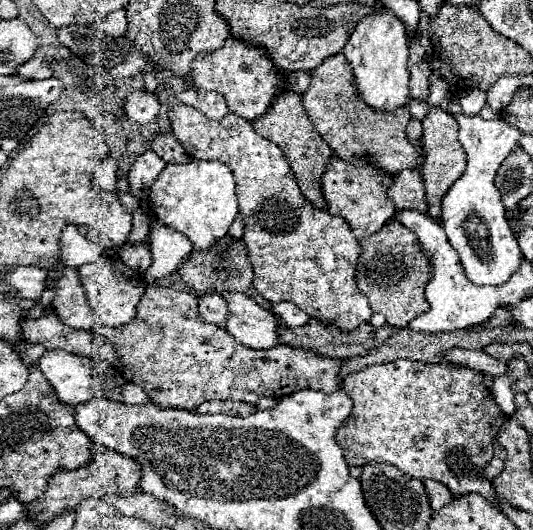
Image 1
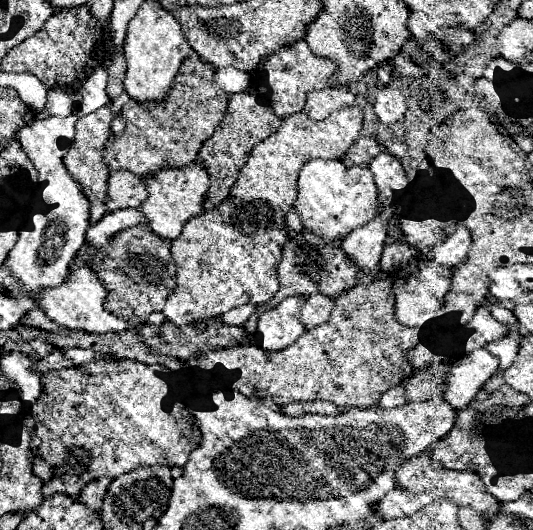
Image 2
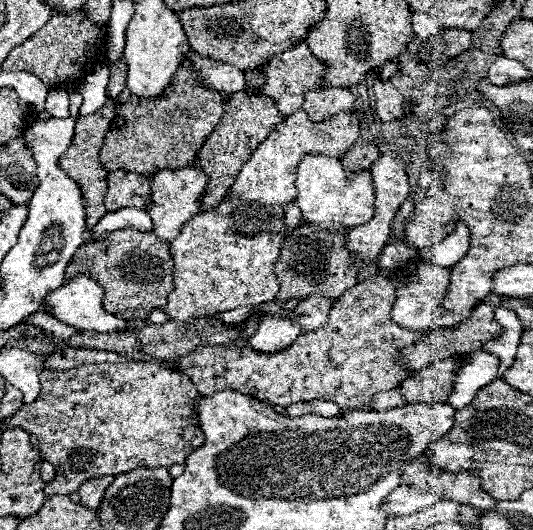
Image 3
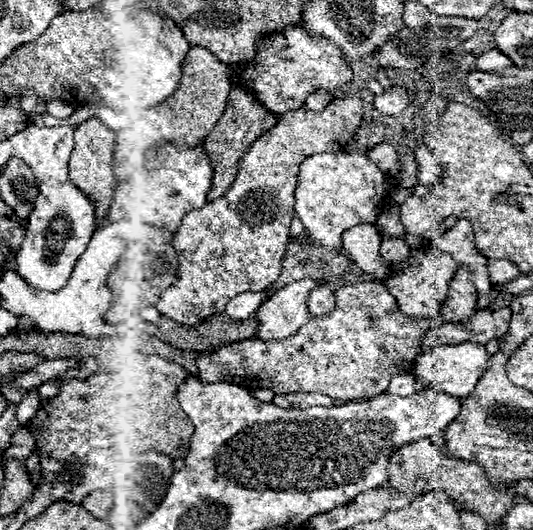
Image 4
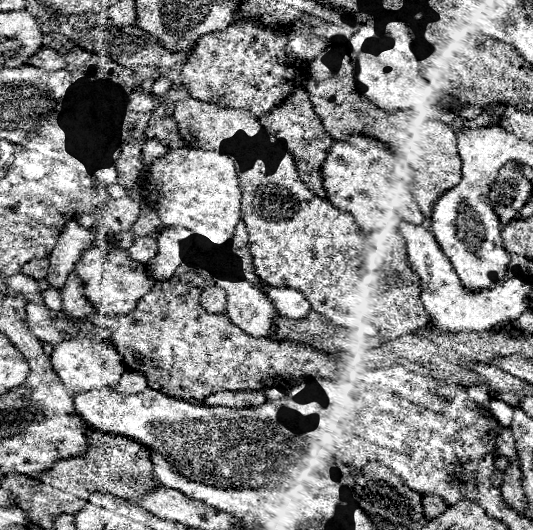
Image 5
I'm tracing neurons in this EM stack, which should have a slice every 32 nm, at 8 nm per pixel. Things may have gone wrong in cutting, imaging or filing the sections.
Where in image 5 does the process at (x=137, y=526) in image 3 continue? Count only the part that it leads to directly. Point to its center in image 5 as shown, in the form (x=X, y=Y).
(x=395, y=511)

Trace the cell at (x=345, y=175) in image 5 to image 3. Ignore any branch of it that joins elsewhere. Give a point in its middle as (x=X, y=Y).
(x=175, y=194)

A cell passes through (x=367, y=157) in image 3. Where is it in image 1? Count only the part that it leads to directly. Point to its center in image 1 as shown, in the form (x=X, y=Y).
(x=166, y=147)

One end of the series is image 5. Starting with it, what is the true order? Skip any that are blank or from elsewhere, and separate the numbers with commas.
5, 4, 1, 2, 3

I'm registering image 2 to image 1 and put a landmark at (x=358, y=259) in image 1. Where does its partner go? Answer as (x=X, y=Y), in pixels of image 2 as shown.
(x=174, y=259)

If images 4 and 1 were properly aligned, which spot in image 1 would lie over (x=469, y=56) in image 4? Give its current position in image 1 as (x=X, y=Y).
(x=63, y=64)

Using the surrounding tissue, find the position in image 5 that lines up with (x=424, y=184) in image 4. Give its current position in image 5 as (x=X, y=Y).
(x=112, y=183)

